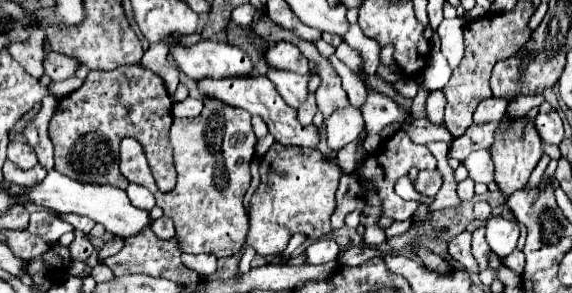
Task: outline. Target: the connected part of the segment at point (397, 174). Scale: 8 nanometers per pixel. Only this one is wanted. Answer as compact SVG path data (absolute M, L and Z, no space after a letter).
M398 129L392 137L388 137L380 149L378 149L378 155L376 153L368 153L368 157L364 159L364 167L356 167L352 173L342 173L340 177L340 185L338 185L338 191L336 191L336 211L332 215L332 229L340 229L344 227L344 219L346 215L358 211L362 213L368 205L368 193L370 193L370 187L374 185L374 189L378 191L378 199L382 203L382 215L384 217L390 217L394 221L406 221L410 217L414 217L414 213L418 211L418 205L420 201L404 201L400 199L396 193L394 193L394 185L400 177L408 175L408 171L412 167L424 167L426 171L436 171L436 159L432 157L432 153L428 151L426 145L418 145L414 143L406 131Z

